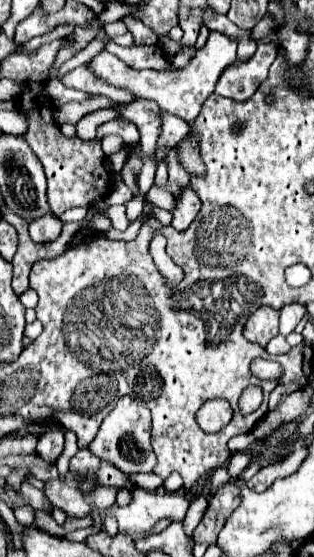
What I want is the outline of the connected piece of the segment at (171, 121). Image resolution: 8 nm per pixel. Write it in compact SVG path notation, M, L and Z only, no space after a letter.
M161 109L161 133L159 133L157 151L155 151L155 157L159 163L163 161L165 151L175 147L181 141L181 137L185 137L187 131L189 131L189 123L185 123L179 117Z

